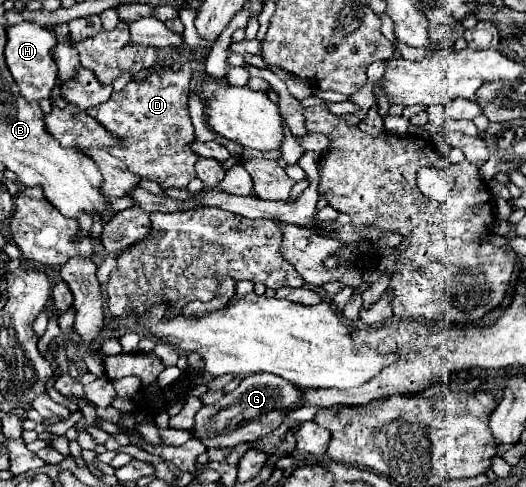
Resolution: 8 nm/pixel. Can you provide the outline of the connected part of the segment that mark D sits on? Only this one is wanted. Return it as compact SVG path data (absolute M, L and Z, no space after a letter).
M190 61L177 72L163 66L141 82L131 80L125 92L113 92L107 102L87 112L115 134L115 140L121 140L123 146L113 146L113 156L121 158L133 174L153 180L161 188L185 188L197 176L195 162L201 156L191 150L195 134L187 104L193 72Z

